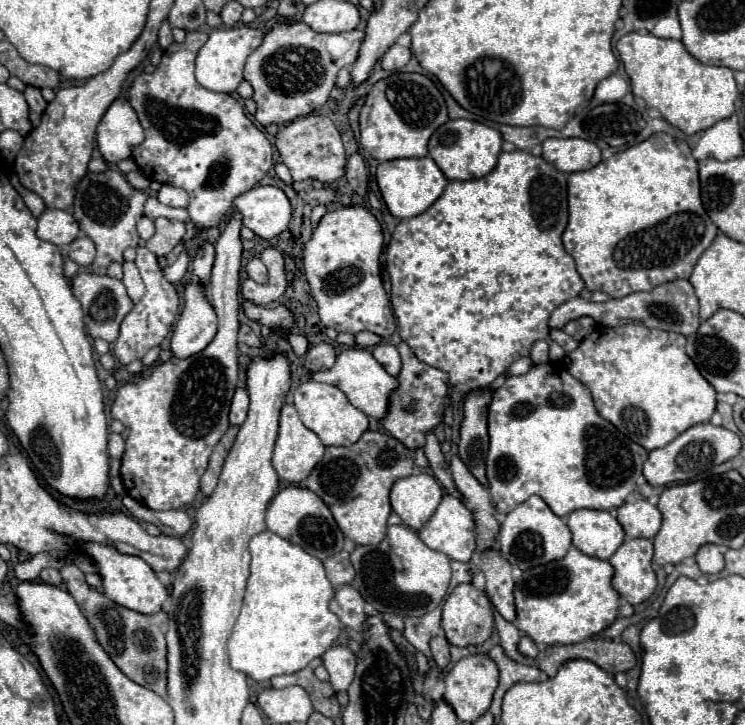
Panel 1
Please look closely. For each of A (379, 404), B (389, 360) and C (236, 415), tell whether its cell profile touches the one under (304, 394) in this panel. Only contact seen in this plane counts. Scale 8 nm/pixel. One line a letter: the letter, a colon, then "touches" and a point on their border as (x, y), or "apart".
A: touches (343, 394)
B: apart
C: apart

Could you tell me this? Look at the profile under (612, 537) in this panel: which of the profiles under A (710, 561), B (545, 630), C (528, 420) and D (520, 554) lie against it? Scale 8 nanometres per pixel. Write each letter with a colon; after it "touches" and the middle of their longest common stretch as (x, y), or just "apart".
A: apart
B: touches (590, 554)
C: touches (589, 508)
D: touches (571, 533)

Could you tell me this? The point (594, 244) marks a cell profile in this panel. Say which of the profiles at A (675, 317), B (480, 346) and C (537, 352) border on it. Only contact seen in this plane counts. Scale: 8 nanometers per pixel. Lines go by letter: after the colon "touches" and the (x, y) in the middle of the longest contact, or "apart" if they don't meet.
A: touches (648, 290)
B: touches (563, 233)
C: apart

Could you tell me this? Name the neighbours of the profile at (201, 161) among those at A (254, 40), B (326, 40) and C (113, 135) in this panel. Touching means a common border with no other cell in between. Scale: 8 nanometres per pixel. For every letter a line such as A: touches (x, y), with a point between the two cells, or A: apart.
A: touches (194, 72)
B: touches (257, 123)
C: touches (139, 122)

